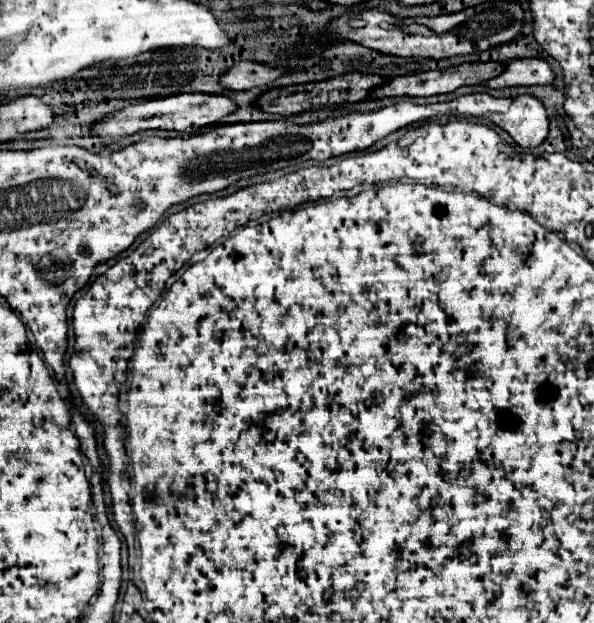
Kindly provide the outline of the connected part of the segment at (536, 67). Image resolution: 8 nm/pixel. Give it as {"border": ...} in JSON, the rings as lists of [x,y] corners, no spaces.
{"border":[[[513,59],[505,63],[505,71],[485,83],[487,87],[519,87],[519,85],[551,85],[555,81],[553,69],[545,59]]]}

